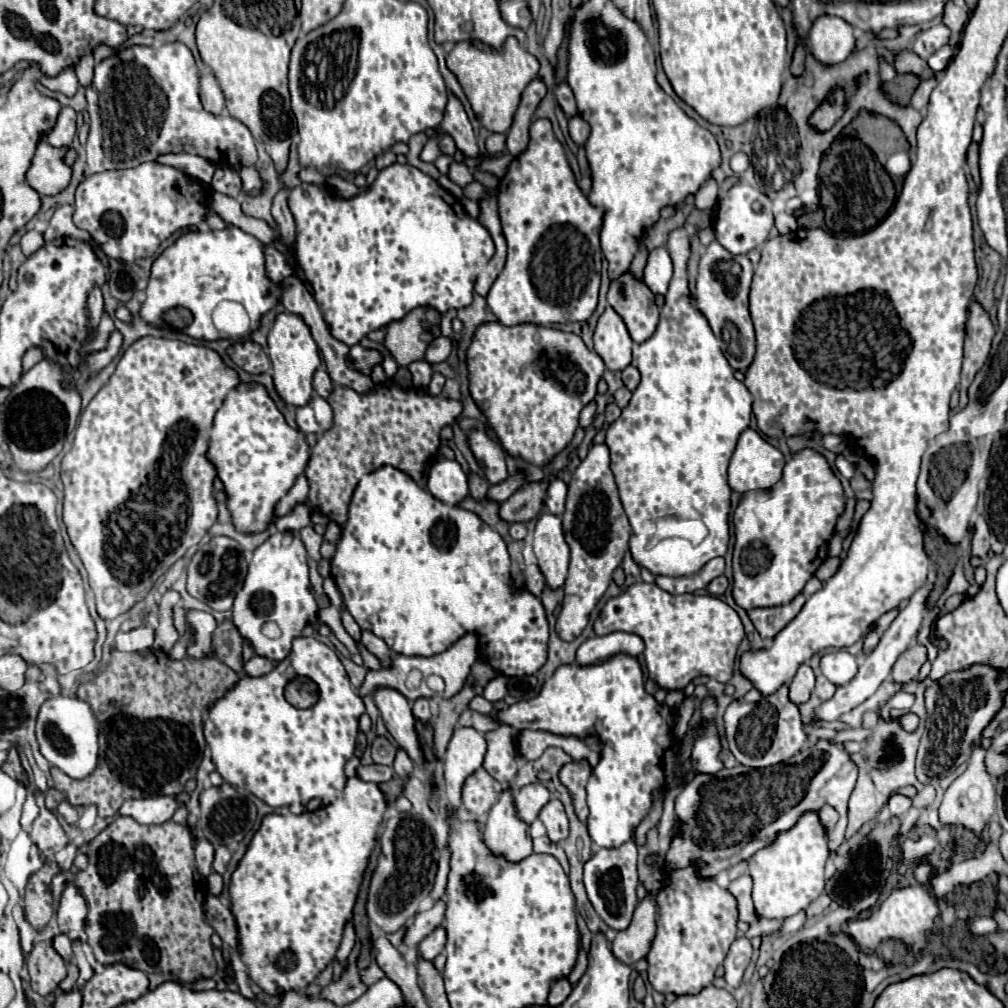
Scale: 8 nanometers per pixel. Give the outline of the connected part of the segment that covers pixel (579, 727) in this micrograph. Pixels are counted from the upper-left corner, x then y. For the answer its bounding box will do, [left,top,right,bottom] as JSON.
[497,654,681,848]

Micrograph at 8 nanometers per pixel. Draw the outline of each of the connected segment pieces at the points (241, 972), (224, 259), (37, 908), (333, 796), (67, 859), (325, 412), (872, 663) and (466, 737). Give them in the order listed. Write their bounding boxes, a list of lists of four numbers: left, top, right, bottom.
[[231,956,257,1002],[141,226,281,340],[25,872,53,930],[203,638,365,806],[55,846,75,870],[297,396,333,434],[815,580,933,720],[443,728,487,810]]

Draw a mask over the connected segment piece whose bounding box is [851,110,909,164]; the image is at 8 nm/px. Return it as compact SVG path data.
M861 110L851 122L851 128L857 132L857 138L875 152L881 164L885 164L893 152L909 150L909 142L905 140L901 128L881 114Z

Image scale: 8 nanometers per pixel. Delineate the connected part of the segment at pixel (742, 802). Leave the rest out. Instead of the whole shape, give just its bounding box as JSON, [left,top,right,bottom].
[659,740,859,886]

